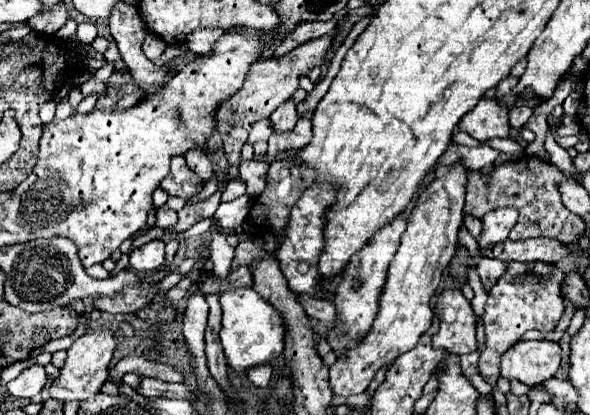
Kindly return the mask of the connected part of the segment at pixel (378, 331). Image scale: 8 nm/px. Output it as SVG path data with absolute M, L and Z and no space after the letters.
M435 169L437 177L427 189L421 191L415 209L409 215L407 229L401 237L401 245L387 269L387 283L379 297L379 311L371 333L367 333L357 347L337 355L337 361L329 367L329 383L335 395L363 393L375 373L383 365L391 365L399 355L413 349L419 337L433 323L433 309L429 305L443 269L455 255L457 233L463 221L463 177L467 169Z

